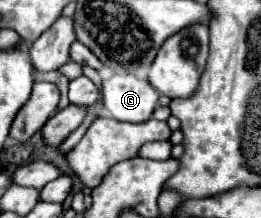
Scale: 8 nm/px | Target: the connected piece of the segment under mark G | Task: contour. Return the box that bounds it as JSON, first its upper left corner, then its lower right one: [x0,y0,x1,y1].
[102,73,160,123]

